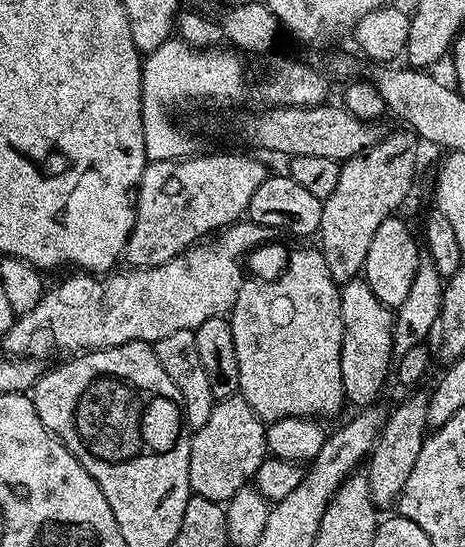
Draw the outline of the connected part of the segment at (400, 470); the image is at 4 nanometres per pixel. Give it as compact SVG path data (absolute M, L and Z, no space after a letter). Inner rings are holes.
M411 392L407 399L390 415L386 415L383 429L379 431L379 439L371 450L365 464L365 475L368 478L369 492L376 507L394 507L399 501L399 493L405 488L405 480L409 480L409 472L413 472L413 464L417 464L417 456L421 456L423 439L428 433L427 409L429 397L426 393Z

